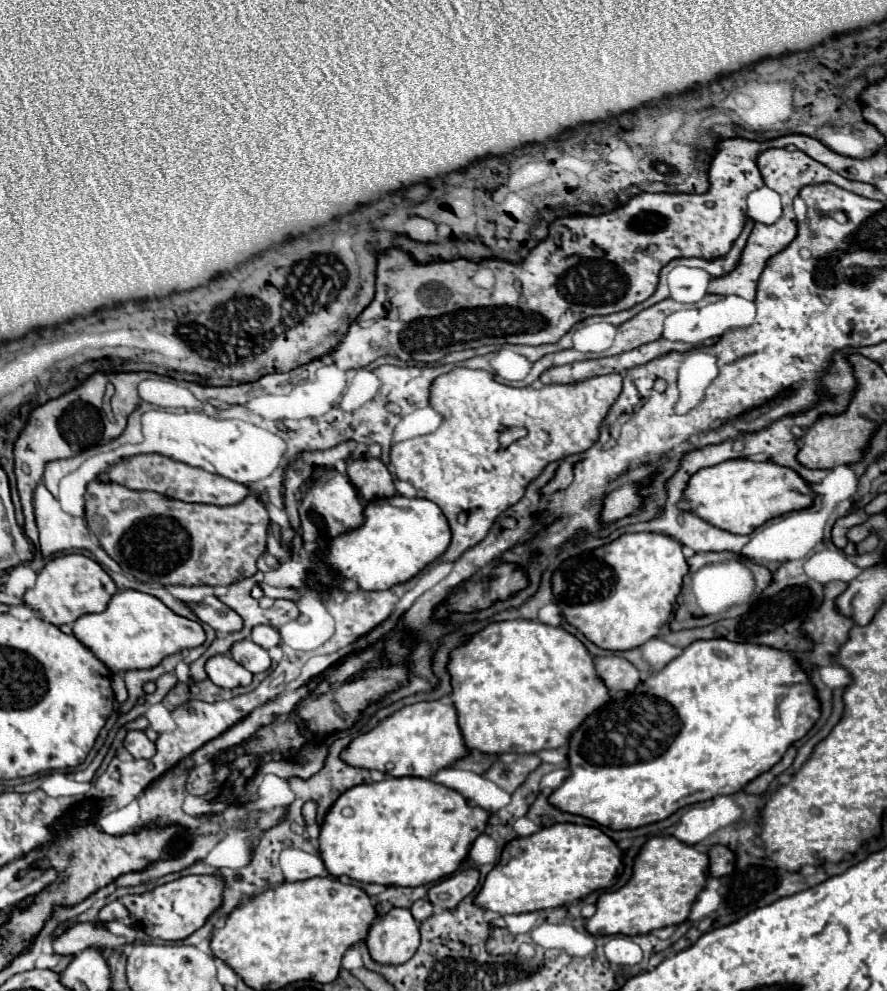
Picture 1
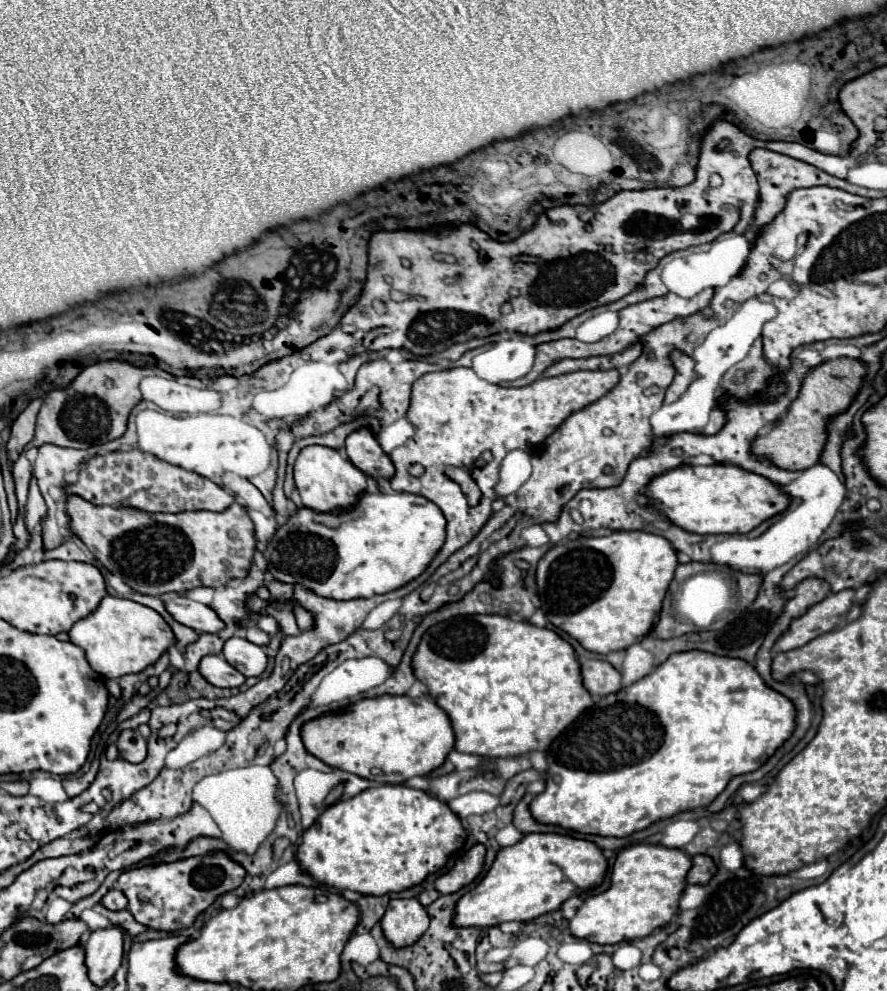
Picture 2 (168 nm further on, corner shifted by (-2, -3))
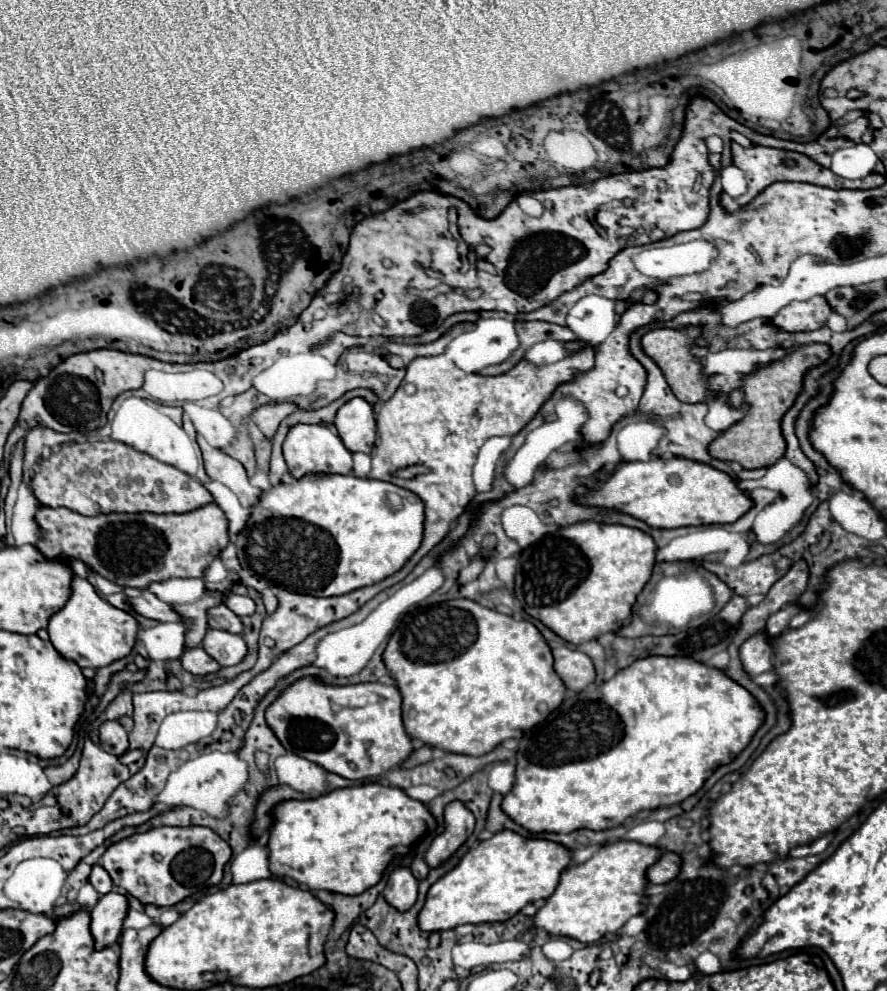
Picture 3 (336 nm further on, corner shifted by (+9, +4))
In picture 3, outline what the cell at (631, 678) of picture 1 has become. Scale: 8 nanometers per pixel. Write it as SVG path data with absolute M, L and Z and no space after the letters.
M561 646L553 650L553 658L555 658L555 672L569 690L585 690L595 682L597 672L587 654Z

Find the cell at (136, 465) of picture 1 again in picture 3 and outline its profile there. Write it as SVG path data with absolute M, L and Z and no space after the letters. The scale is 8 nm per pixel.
M115 440L61 446L59 452L39 462L31 490L43 506L65 506L85 516L99 512L179 514L213 502L211 492L197 478Z

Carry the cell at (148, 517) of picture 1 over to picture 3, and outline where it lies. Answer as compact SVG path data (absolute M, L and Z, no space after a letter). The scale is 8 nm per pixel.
M215 504L183 514L97 514L83 516L69 508L39 506L35 516L43 538L37 548L47 558L79 558L103 578L133 588L169 578L203 578L207 566L229 544L229 520Z

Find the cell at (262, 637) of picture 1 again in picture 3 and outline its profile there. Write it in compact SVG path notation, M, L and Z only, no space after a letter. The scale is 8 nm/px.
M225 604L211 608L209 612L209 626L217 630L227 630L231 634L243 634L243 622L237 614L233 614Z

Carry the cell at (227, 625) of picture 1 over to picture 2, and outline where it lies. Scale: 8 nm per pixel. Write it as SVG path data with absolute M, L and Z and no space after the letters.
M182 595L166 599L164 607L178 623L182 623L186 627L192 627L196 633L204 633L204 631L206 633L216 633L216 631L224 629L224 623L218 619L218 615L208 605L190 601Z

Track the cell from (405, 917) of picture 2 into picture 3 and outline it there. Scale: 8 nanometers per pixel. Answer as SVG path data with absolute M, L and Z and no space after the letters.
M397 868L391 872L387 886L383 890L385 902L399 912L407 912L417 900L417 880L413 878L411 870Z

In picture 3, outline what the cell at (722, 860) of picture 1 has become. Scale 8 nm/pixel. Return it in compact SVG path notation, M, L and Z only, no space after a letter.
M665 852L661 854L659 862L653 864L649 870L647 870L647 878L649 882L653 884L667 884L669 880L677 878L679 872L681 872L681 856L675 854L675 852Z

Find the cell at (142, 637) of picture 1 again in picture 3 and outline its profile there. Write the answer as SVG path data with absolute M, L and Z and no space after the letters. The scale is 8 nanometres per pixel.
M79 576L73 578L73 596L67 600L61 612L51 616L47 626L49 640L61 652L61 656L75 660L81 668L103 668L129 656L137 642L139 630L139 622L129 612L111 606L87 580Z

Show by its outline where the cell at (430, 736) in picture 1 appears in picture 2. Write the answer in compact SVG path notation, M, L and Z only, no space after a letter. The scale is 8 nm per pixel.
M380 695L360 699L346 709L328 711L300 727L304 747L334 769L342 769L376 783L404 783L414 775L428 775L440 767L454 747L448 715L432 699Z

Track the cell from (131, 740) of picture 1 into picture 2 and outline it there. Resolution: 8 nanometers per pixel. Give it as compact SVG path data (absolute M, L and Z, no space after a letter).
M122 731L118 737L118 753L128 763L140 763L146 757L146 741L138 731Z

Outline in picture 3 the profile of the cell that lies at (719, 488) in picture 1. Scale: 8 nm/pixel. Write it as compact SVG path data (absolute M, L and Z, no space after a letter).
M651 458L649 462L623 462L615 470L615 474L609 476L597 492L581 496L579 502L627 512L627 514L647 522L653 528L731 524L731 522L737 522L743 514L747 514L749 508L753 506L753 500L737 486L737 482L729 474L725 474L709 464L701 464L701 462L685 460L685 458Z

